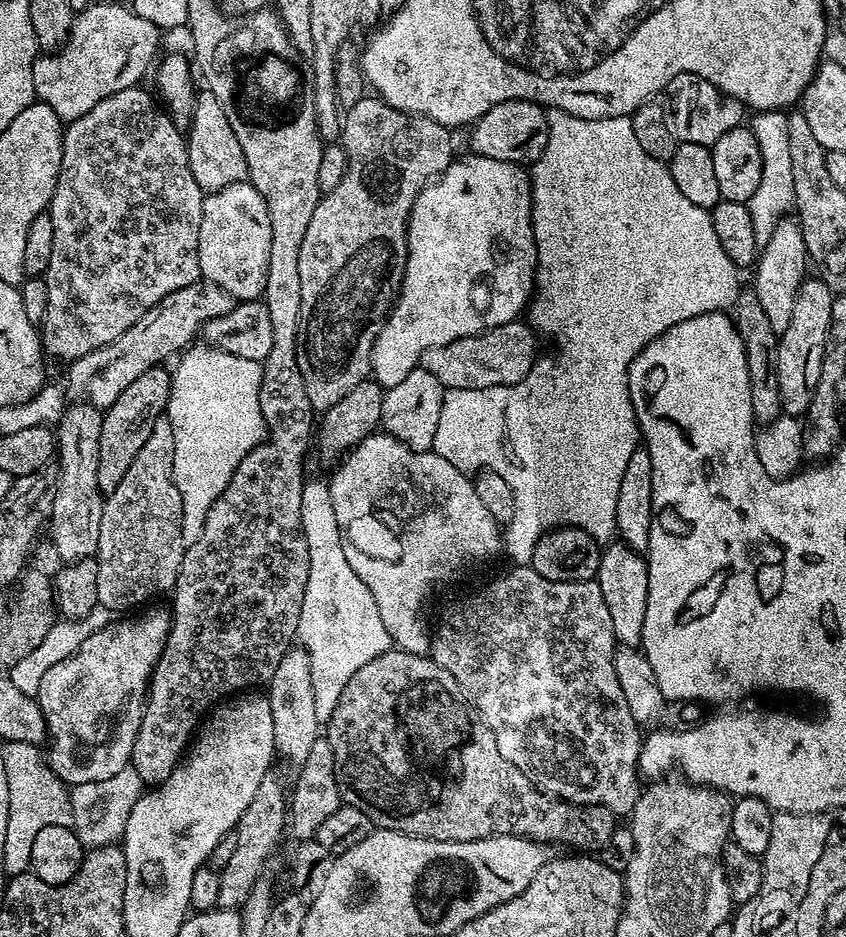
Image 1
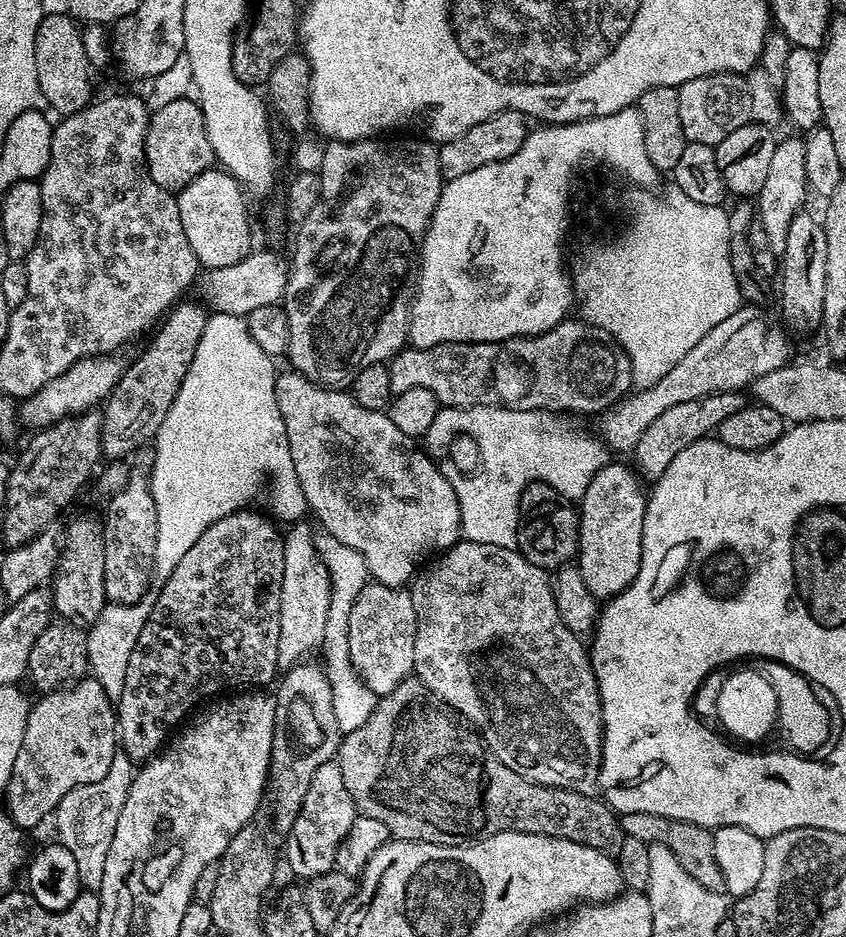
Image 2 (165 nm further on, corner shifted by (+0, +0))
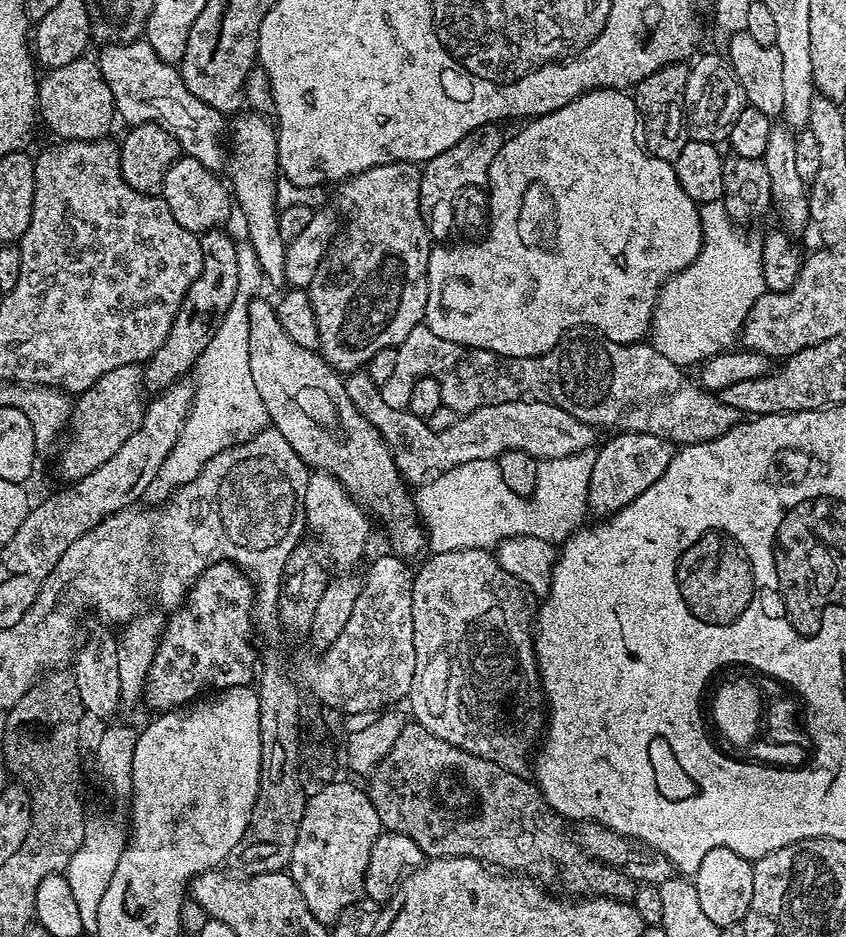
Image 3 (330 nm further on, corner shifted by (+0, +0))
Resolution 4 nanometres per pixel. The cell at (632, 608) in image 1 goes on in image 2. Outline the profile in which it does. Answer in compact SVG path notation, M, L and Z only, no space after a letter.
M615 462L605 464L594 478L590 478L586 494L578 501L578 567L587 590L600 602L607 602L619 592L624 592L630 582L638 578L638 570L642 566L642 522L648 496L641 477L629 465L628 468Z

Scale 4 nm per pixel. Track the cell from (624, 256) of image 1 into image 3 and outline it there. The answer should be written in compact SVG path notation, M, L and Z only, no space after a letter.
M715 200L714 202L706 202L699 205L700 209L700 222L702 228L702 238L704 241L700 246L700 253L688 266L677 272L675 276L670 277L665 282L664 287L660 290L660 297L656 299L656 308L652 311L652 326L650 329L650 343L657 348L658 352L666 355L670 358L671 362L679 364L681 366L687 366L687 364L693 364L693 366L699 365L701 362L708 360L711 356L717 356L720 352L727 352L733 347L732 344L737 343L738 337L744 331L744 323L746 318L750 314L750 310L754 306L754 302L758 302L758 298L762 298L766 291L764 286L764 279L762 278L762 250L760 249L760 240L754 238L751 240L748 236L743 236L741 229L737 225L732 223L730 214L726 214L723 203Z

